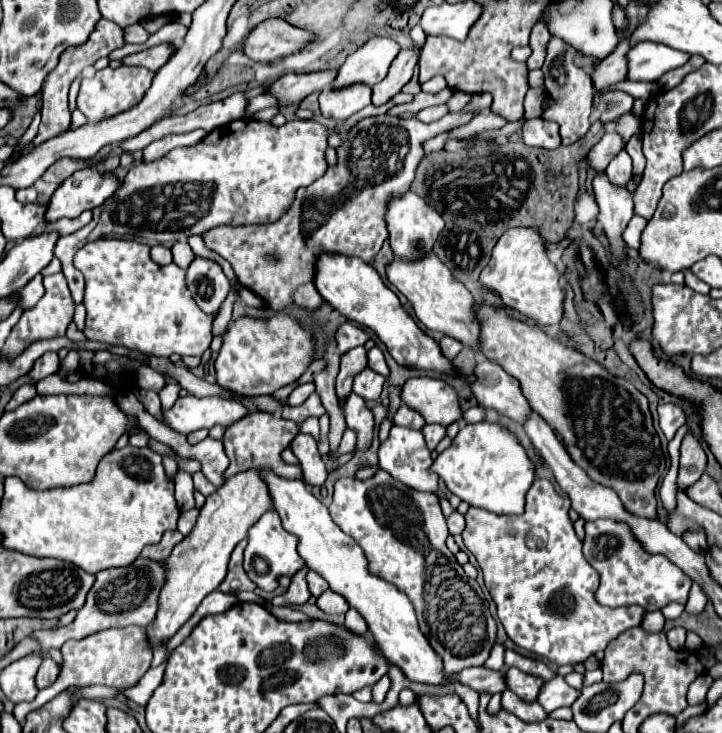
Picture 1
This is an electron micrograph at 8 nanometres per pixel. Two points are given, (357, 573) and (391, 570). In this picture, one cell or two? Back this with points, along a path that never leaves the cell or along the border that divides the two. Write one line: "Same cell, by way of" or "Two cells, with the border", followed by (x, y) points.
Two cells, with the border (347, 535), (351, 536), (355, 543), (363, 550), (371, 575), (379, 576), (381, 579), (395, 585), (399, 591), (405, 593), (413, 604)

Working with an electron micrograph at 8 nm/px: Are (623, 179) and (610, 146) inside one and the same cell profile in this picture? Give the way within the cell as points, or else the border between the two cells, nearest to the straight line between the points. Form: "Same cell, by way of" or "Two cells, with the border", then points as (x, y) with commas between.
Two cells, with the border (605, 170), (607, 168), (607, 165), (621, 151), (625, 150)

